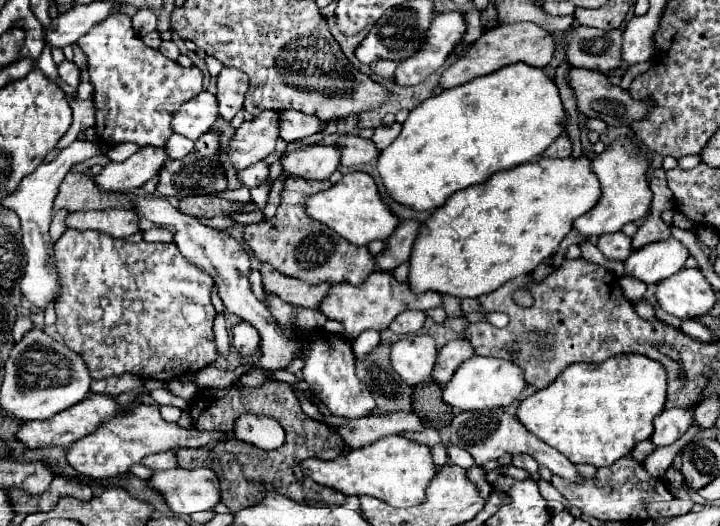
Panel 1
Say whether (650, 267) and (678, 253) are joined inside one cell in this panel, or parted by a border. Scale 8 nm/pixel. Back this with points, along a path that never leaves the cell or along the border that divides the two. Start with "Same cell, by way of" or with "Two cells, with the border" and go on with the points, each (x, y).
Same cell, by way of (651, 257)

